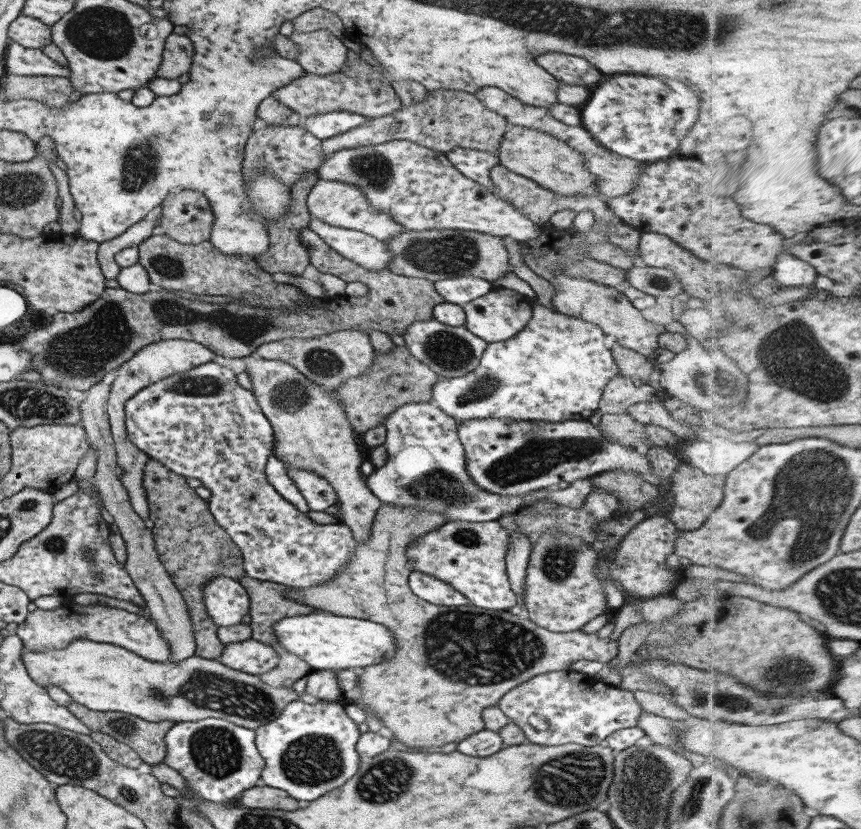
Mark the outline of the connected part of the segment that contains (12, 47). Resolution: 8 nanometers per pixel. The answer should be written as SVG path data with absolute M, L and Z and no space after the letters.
M13 41L6 45L3 69L6 75L68 78L68 69L67 66L59 66L57 62L47 58L41 49L30 49Z

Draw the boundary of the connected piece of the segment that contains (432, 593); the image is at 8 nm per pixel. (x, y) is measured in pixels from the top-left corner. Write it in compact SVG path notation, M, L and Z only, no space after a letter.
M410 570L407 584L413 594L435 606L467 606L469 601L447 583L425 573Z

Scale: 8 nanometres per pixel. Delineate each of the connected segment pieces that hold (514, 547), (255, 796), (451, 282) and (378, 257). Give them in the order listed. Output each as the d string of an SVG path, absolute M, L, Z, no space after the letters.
M503 514L497 521L511 529L510 546L505 552L506 574L509 580L509 586L515 594L517 606L523 607L523 584L525 584L525 568L527 568L527 560L531 554L532 544L528 542L526 537L519 534L515 530L515 522L513 522L512 514Z
M259 784L239 793L233 806L243 809L266 809L266 810L297 810L301 806L307 806L305 802L293 800L283 792L271 786Z
M473 277L447 278L436 281L433 289L444 302L462 306L493 289L489 281Z
M312 217L307 222L307 227L335 252L363 269L380 272L388 269L391 263L391 251L387 245L368 234L329 226Z

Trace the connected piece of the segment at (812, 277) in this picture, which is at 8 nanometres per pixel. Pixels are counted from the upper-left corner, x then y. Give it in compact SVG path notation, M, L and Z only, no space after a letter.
M788 252L779 255L779 263L773 272L781 286L806 286L813 288L819 274L813 264Z

